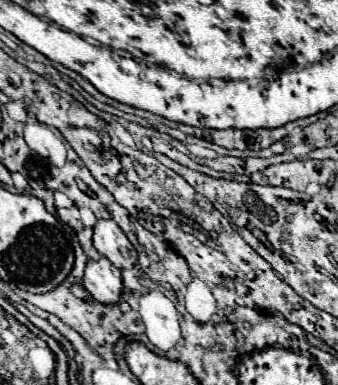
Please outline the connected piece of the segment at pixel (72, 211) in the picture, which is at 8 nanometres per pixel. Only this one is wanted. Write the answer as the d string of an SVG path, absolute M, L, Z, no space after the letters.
M71 206L71 208L59 208L57 210L57 216L67 224L67 226L71 226L73 230L81 230L83 228L83 222L81 222L81 216L79 216L79 210L75 208L75 206Z

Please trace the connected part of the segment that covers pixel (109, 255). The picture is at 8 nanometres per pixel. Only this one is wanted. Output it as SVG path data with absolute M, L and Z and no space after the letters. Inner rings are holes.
M97 220L93 228L93 246L101 256L105 256L117 270L133 268L137 262L137 252L123 234L123 230L113 220Z

